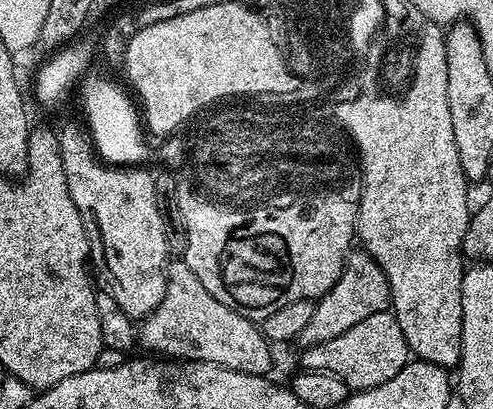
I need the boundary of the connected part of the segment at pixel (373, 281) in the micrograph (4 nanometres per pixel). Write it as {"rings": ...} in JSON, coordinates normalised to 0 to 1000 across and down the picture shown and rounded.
{"rings":[[[714,614],[702,626],[702,648],[694,655],[690,682],[659,721],[647,726],[633,780],[617,809],[609,809],[602,829],[606,846],[639,844],[641,839],[665,839],[665,829],[682,829],[682,819],[698,819],[706,800],[722,800],[746,770],[781,765],[793,753],[791,704],[779,663],[740,614]]]}

